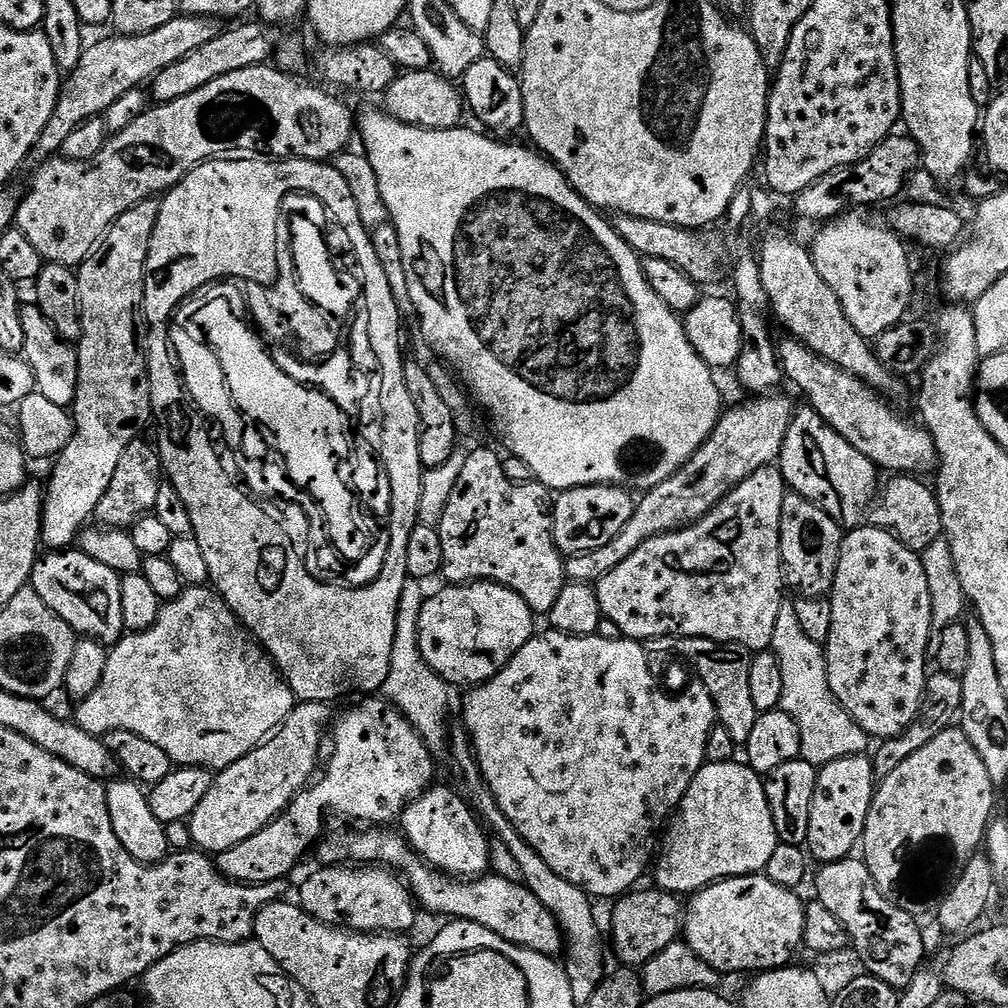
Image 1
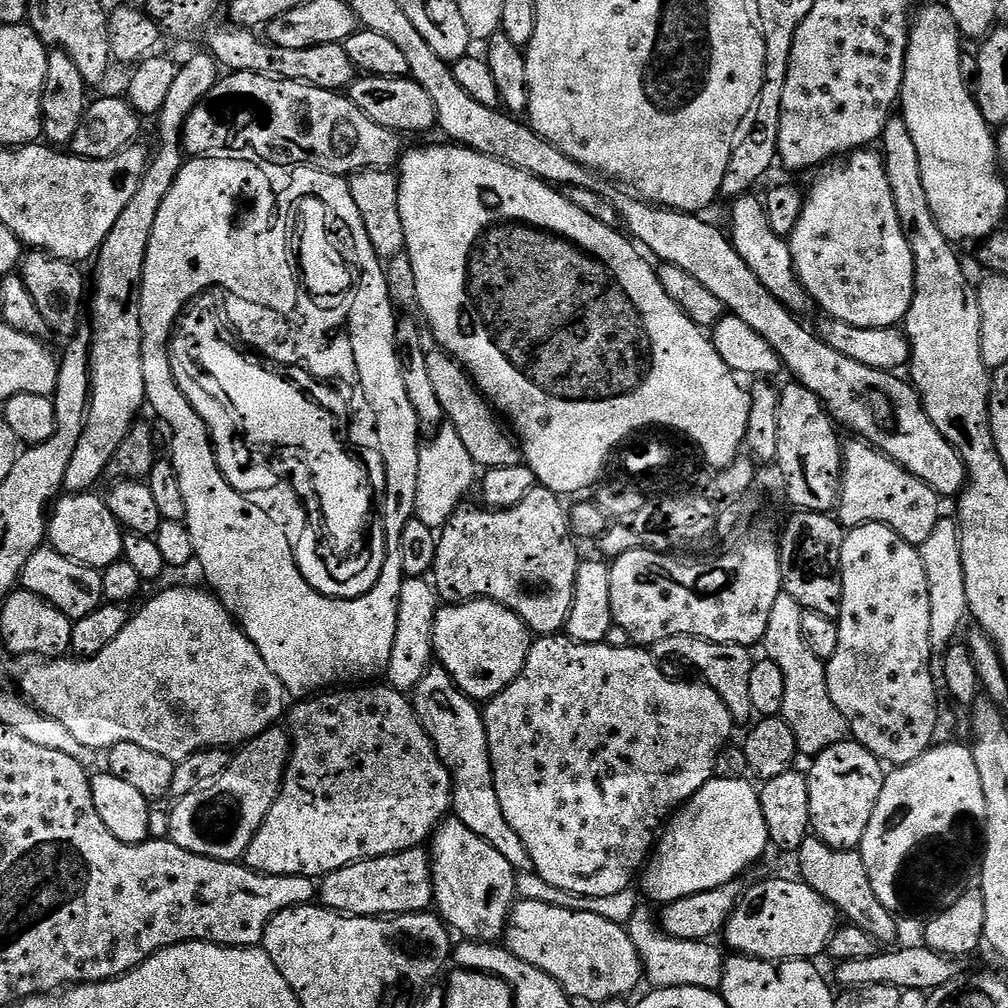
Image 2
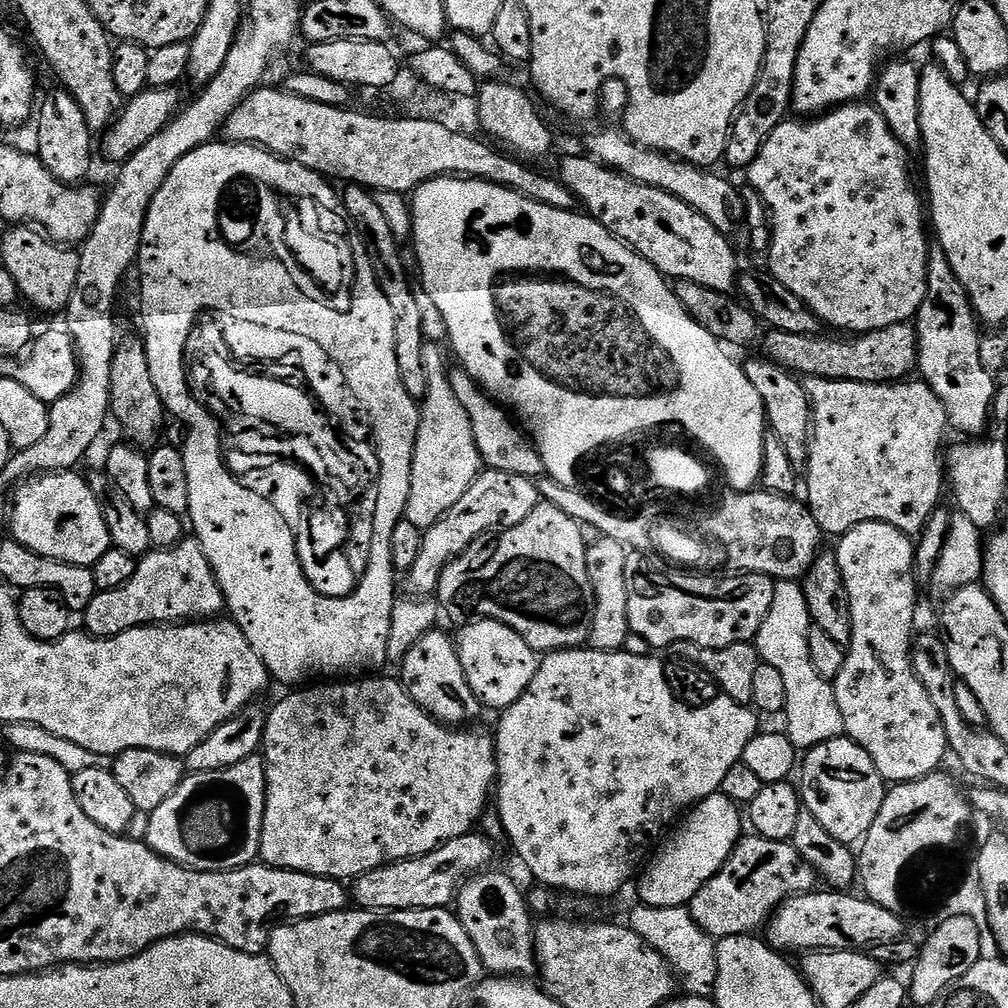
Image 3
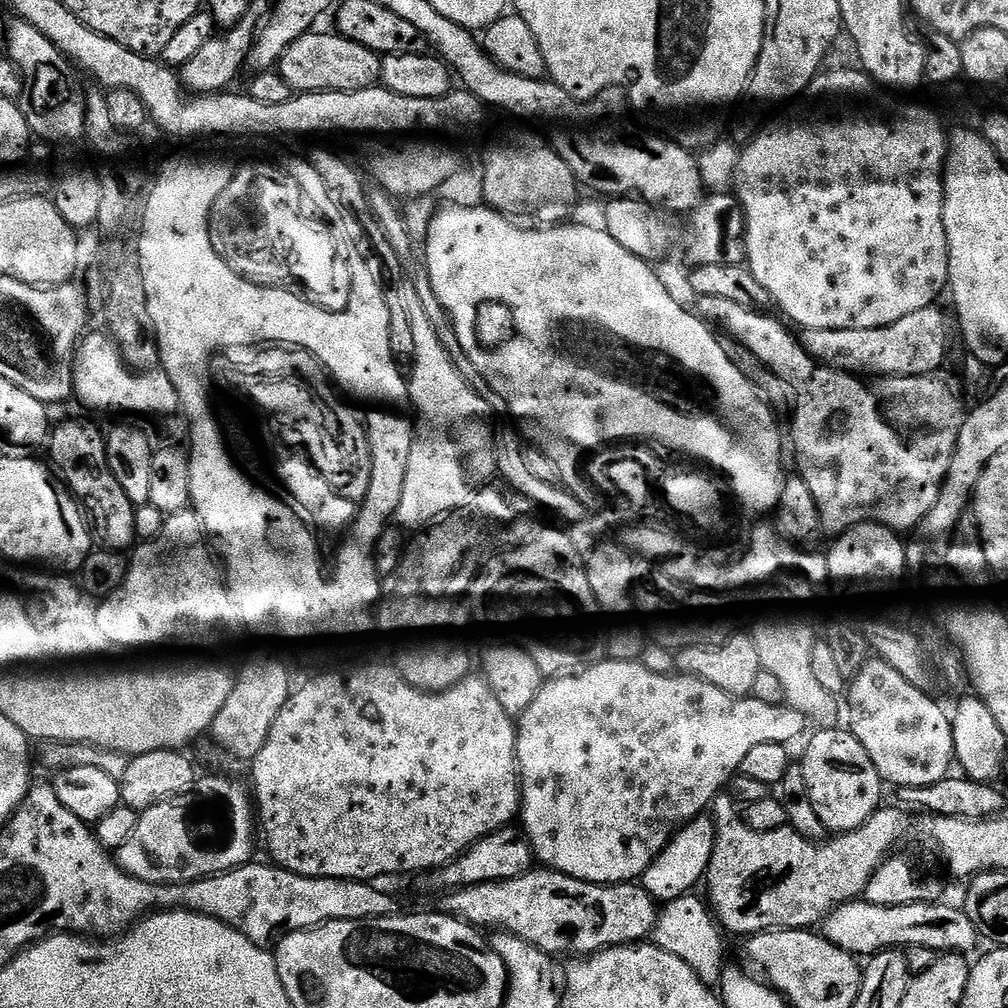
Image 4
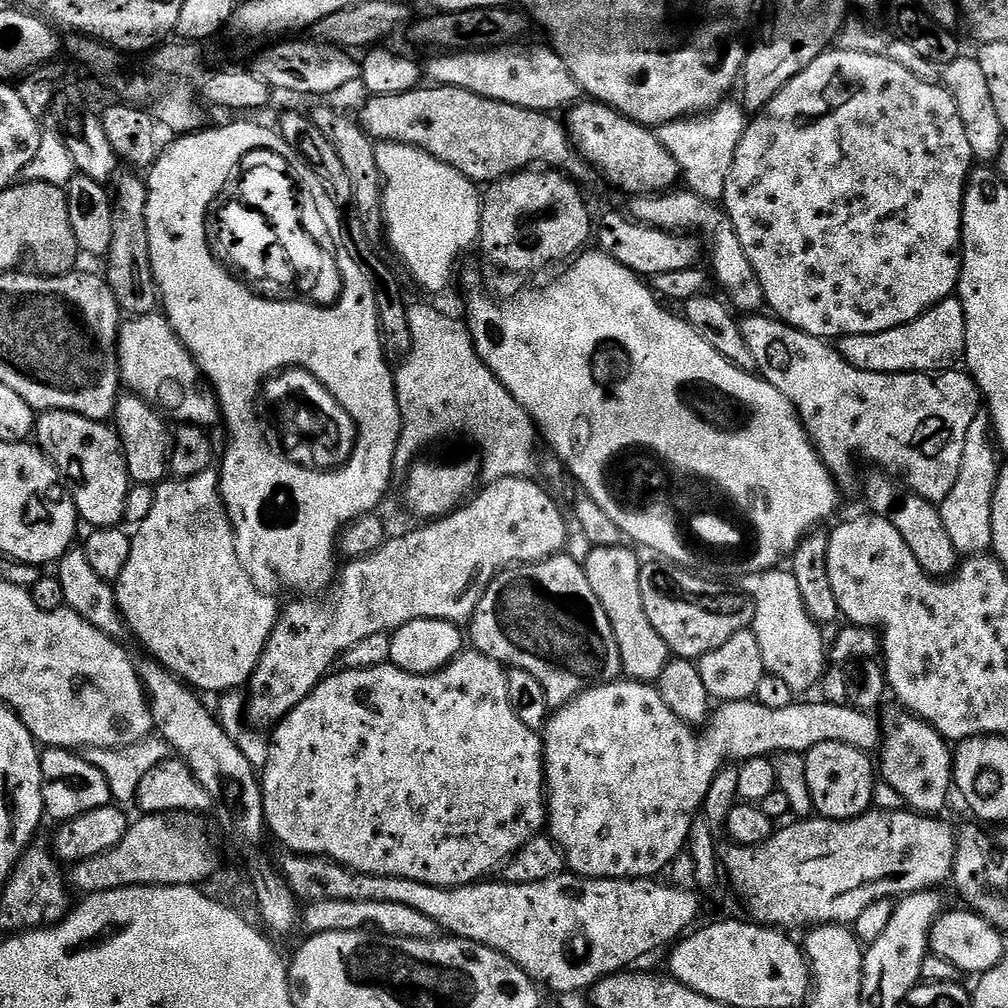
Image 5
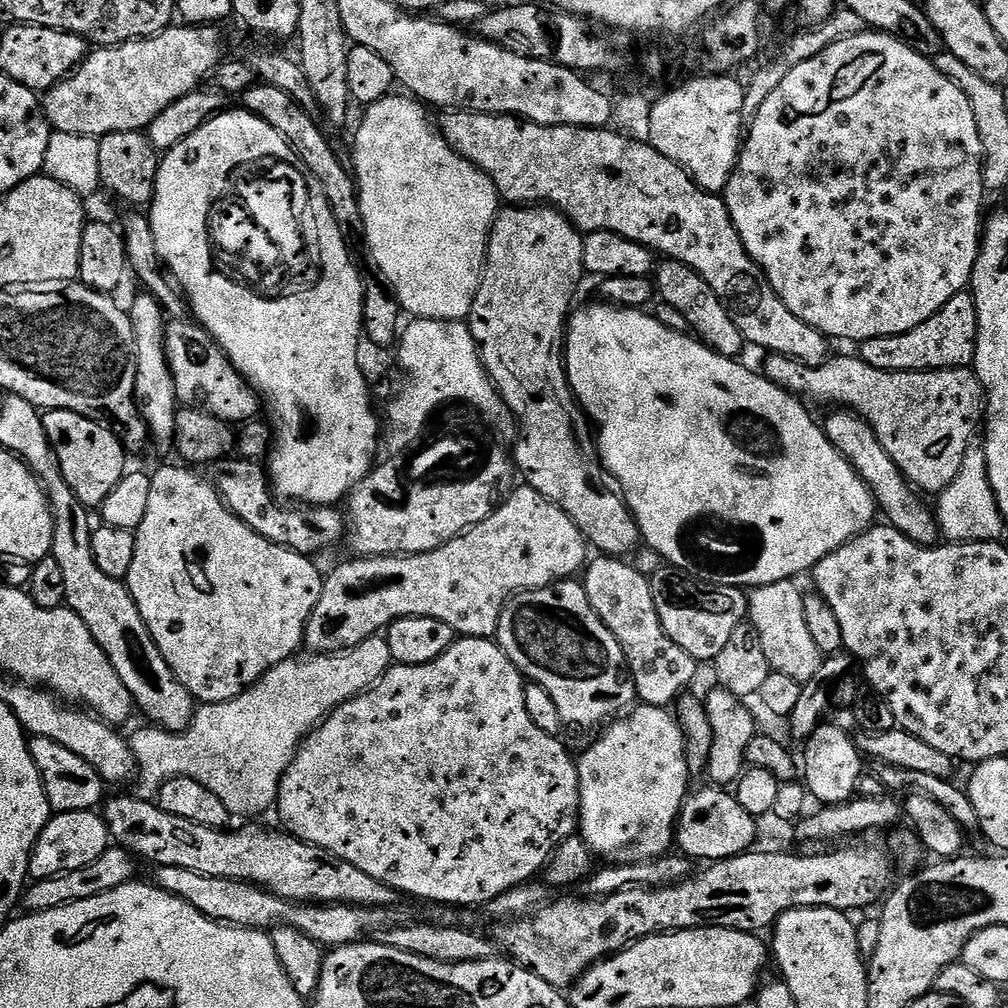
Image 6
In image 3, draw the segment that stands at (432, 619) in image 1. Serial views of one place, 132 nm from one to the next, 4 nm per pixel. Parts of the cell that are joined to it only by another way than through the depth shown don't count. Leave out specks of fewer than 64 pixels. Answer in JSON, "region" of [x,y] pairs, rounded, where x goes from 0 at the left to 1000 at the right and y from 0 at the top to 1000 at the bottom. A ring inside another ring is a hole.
{"region":[[[471,614],[457,622],[450,634],[454,653],[458,653],[458,665],[462,665],[462,677],[466,677],[466,685],[476,693],[481,703],[505,702],[530,677],[530,669],[536,664],[534,648],[524,640],[522,633],[506,621],[493,615]]]}

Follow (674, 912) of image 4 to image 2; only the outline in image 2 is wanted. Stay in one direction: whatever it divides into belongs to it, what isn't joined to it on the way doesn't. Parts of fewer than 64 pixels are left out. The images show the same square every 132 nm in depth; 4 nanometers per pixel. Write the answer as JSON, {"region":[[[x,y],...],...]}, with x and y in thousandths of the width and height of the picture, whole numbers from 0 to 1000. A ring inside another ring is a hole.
{"region":[[[644,898],[641,899],[631,900],[624,913],[621,913],[623,929],[629,935],[639,960],[640,973],[644,973],[648,981],[685,979],[711,983],[715,979],[718,966],[717,946],[701,934],[663,929],[653,918],[650,904]]]}

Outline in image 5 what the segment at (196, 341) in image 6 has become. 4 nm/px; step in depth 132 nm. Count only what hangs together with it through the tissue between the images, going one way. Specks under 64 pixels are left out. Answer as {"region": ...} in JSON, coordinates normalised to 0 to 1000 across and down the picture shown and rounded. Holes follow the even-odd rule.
{"region":[[[154,310],[122,318],[116,349],[122,382],[134,392],[146,397],[168,418],[176,422],[195,421],[203,427],[209,426],[209,421],[219,420],[218,400],[214,388],[202,376],[194,356],[187,350],[186,343],[177,335],[162,311]]]}

